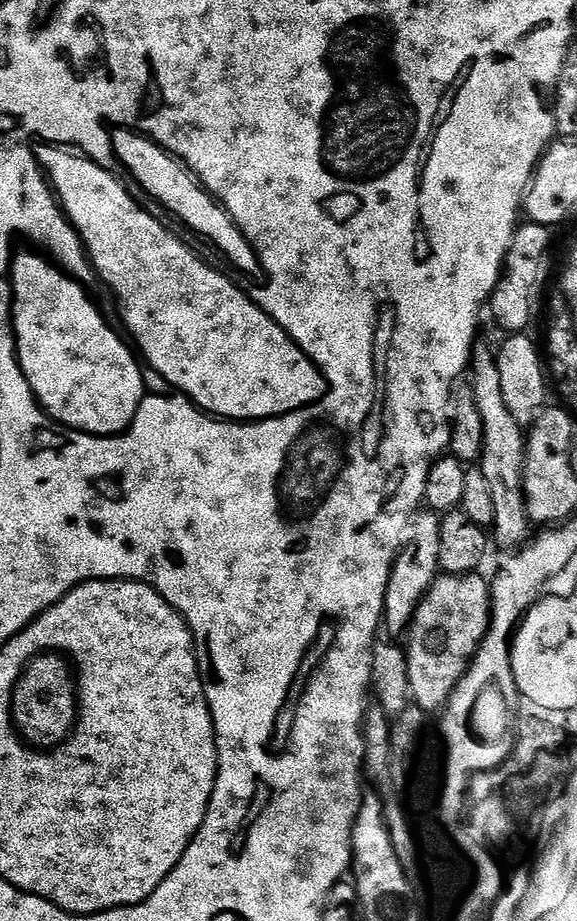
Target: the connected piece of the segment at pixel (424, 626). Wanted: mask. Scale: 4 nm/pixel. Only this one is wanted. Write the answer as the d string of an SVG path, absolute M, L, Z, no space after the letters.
M480 574L437 576L416 608L406 633L408 691L415 707L432 714L447 705L491 625L492 593L487 579L484 581Z

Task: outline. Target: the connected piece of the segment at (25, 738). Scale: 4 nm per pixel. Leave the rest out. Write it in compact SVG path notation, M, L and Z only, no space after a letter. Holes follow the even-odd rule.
M41 648L28 659L21 661L16 680L13 681L9 693L9 715L12 728L16 731L17 744L25 744L36 752L48 752L52 746L62 744L62 736L66 734L72 712L74 712L74 698L72 698L72 684L70 672L64 656L58 652L66 652L64 648ZM46 650L54 650L54 654L46 654Z

